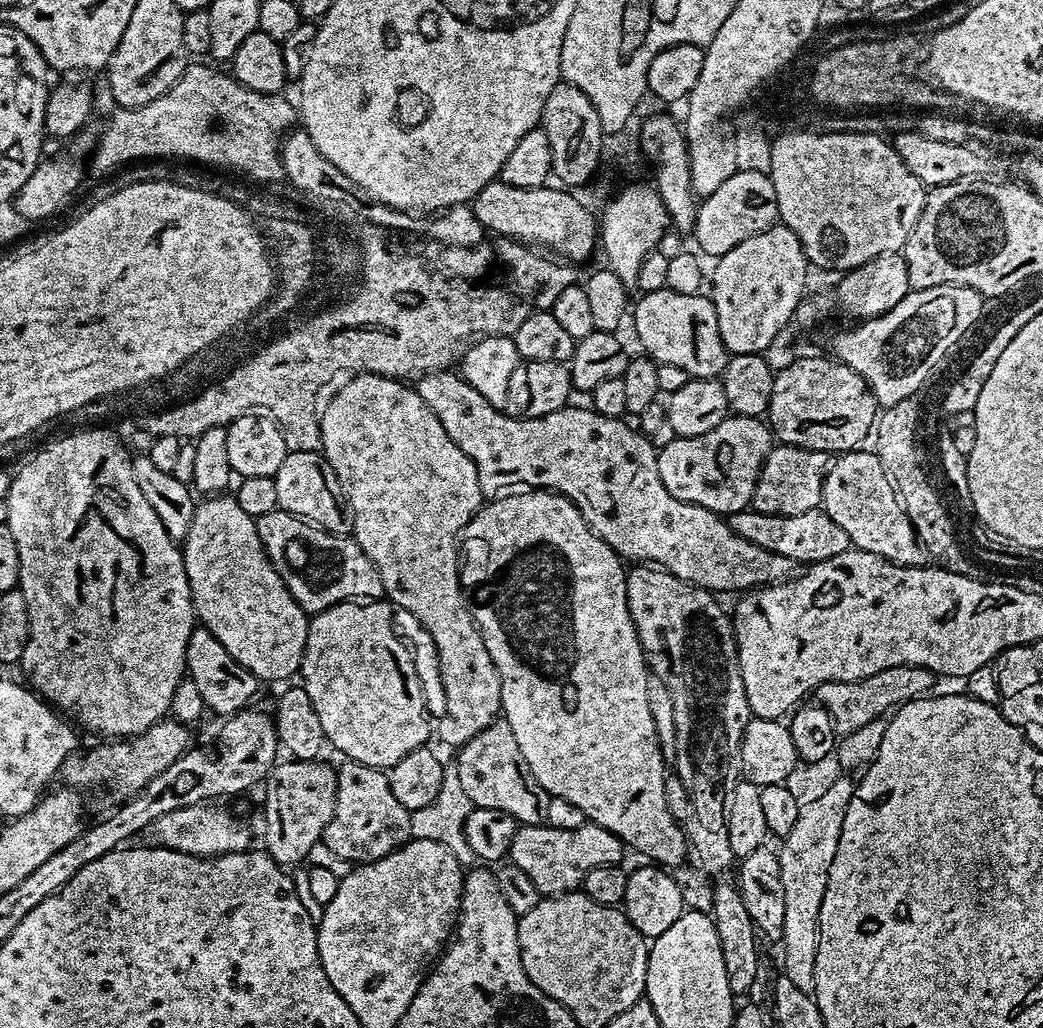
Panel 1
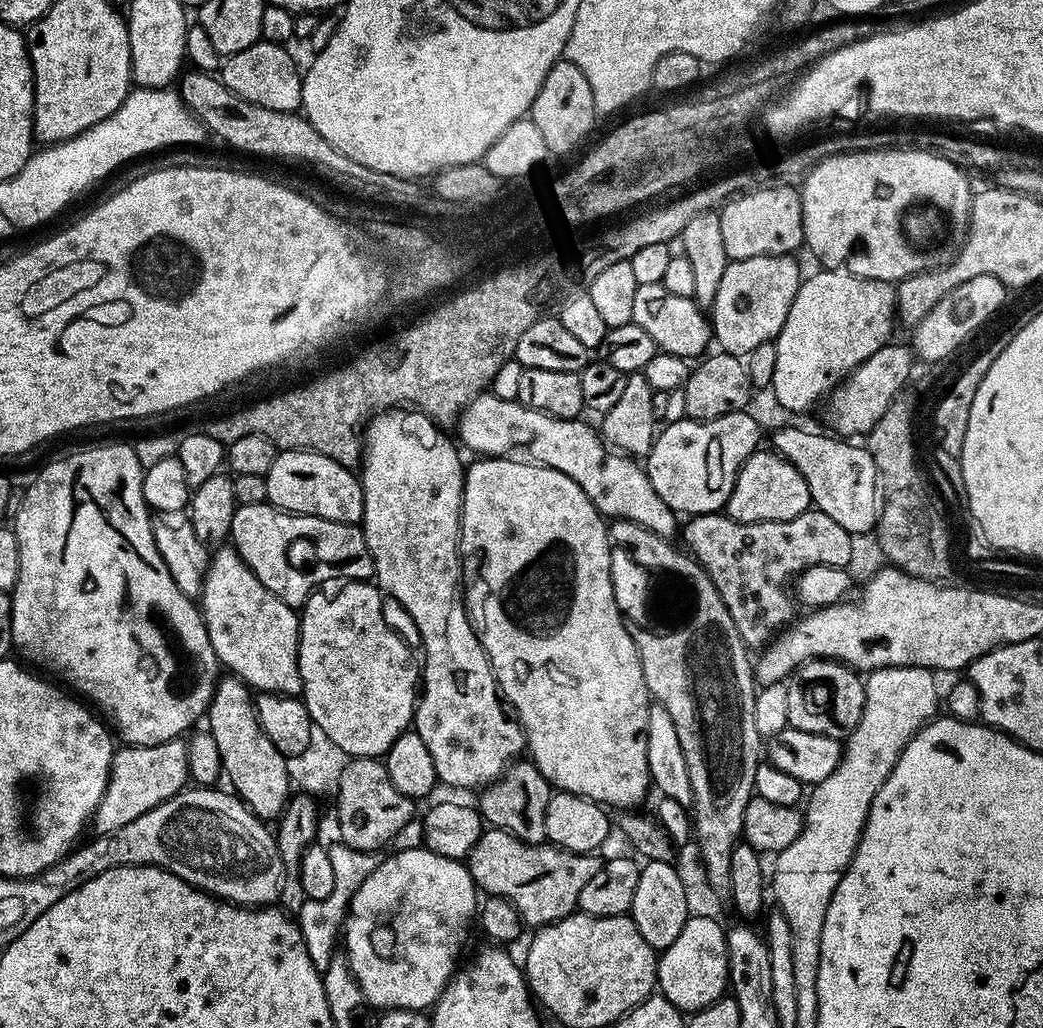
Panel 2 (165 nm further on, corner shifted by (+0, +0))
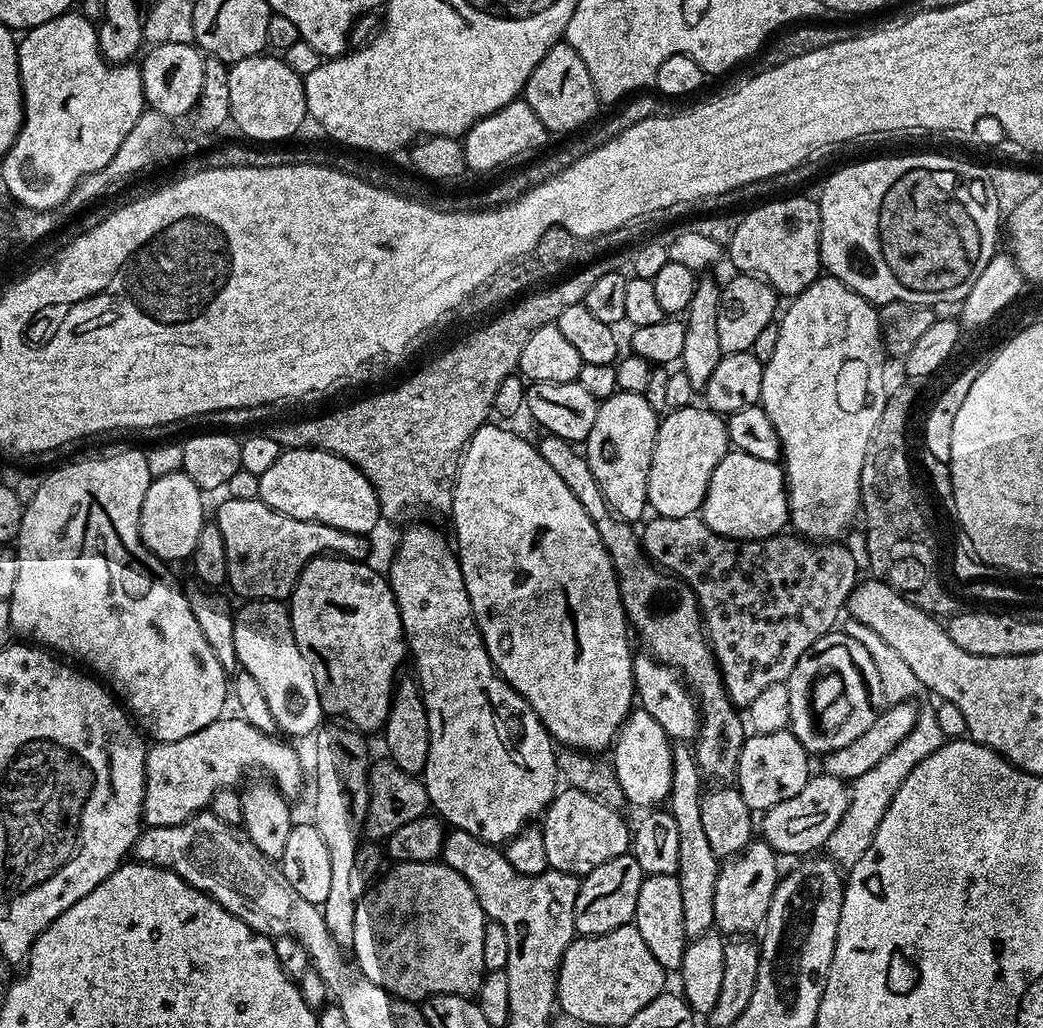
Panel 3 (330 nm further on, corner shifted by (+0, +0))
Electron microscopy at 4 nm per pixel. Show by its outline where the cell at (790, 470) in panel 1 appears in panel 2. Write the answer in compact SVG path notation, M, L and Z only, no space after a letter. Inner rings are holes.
M757 450L740 468L734 482L734 490L726 505L726 515L732 520L746 522L786 522L798 518L798 514L813 507L812 495L806 486L806 478L789 460L778 455L774 450Z

